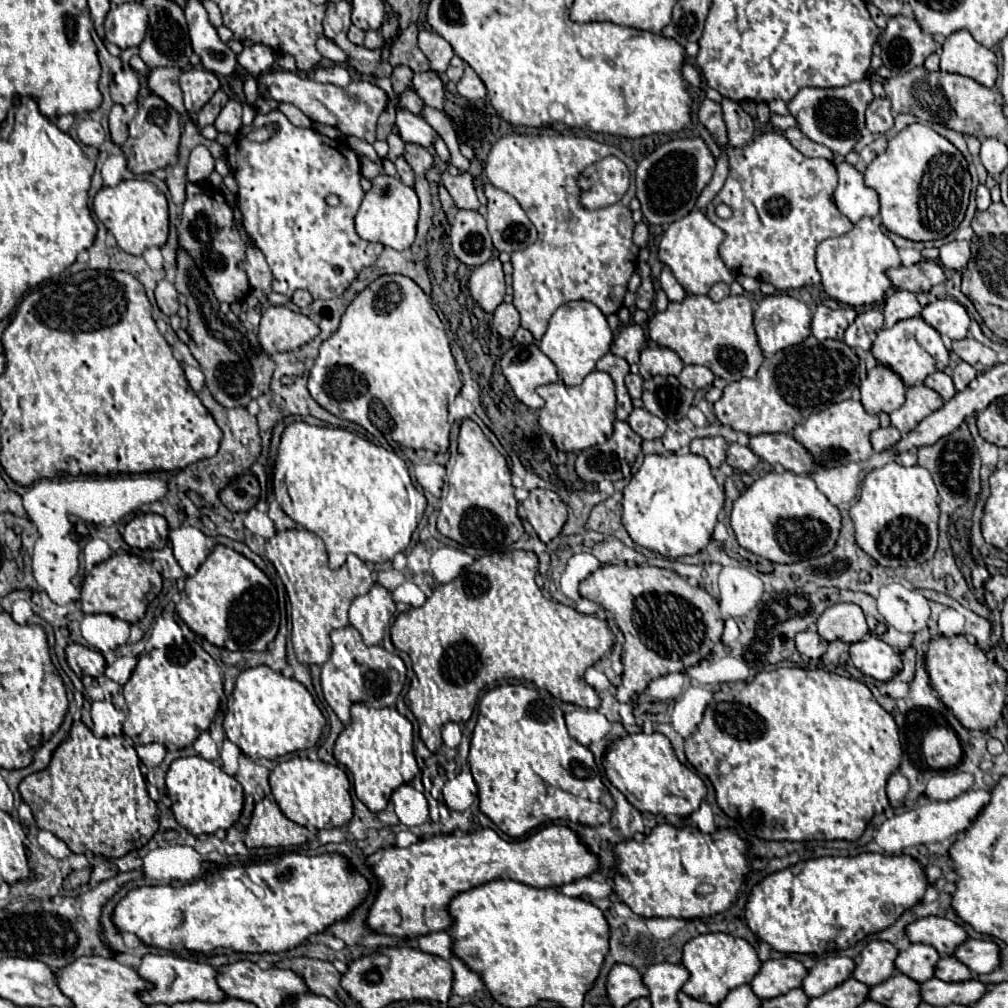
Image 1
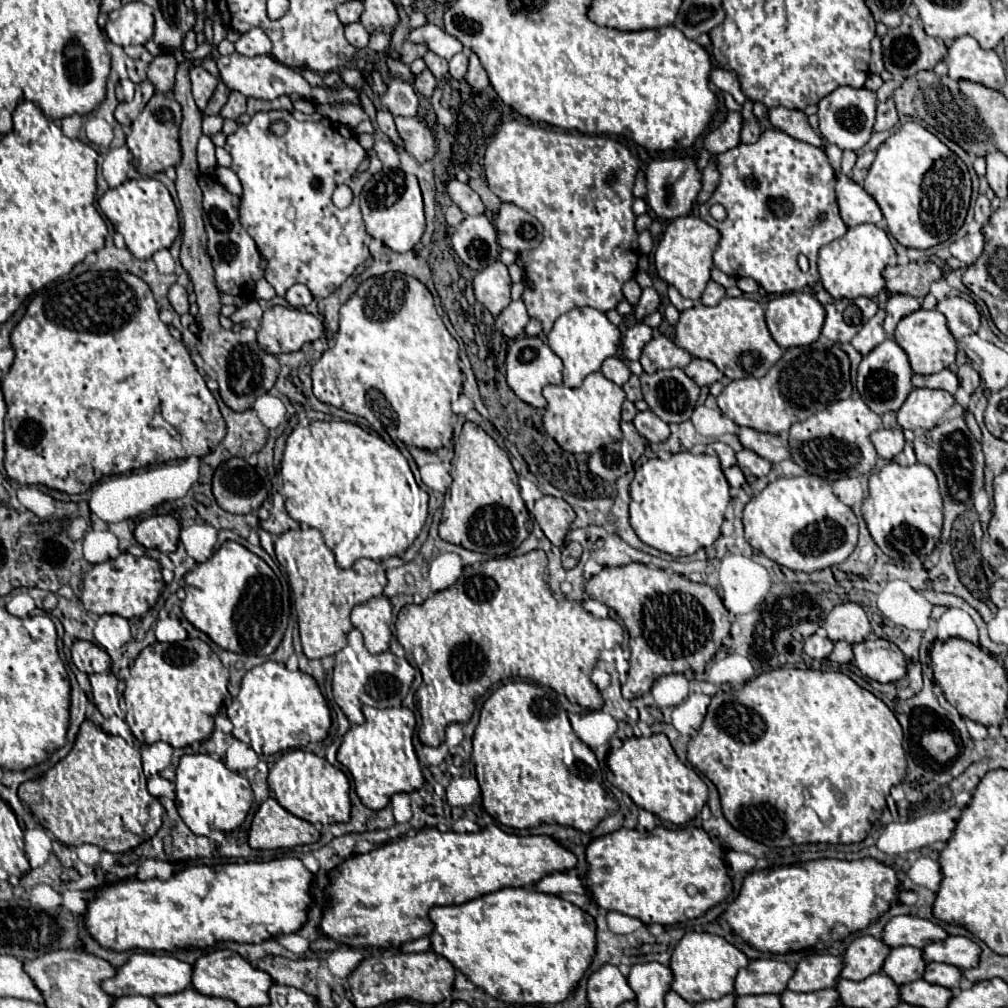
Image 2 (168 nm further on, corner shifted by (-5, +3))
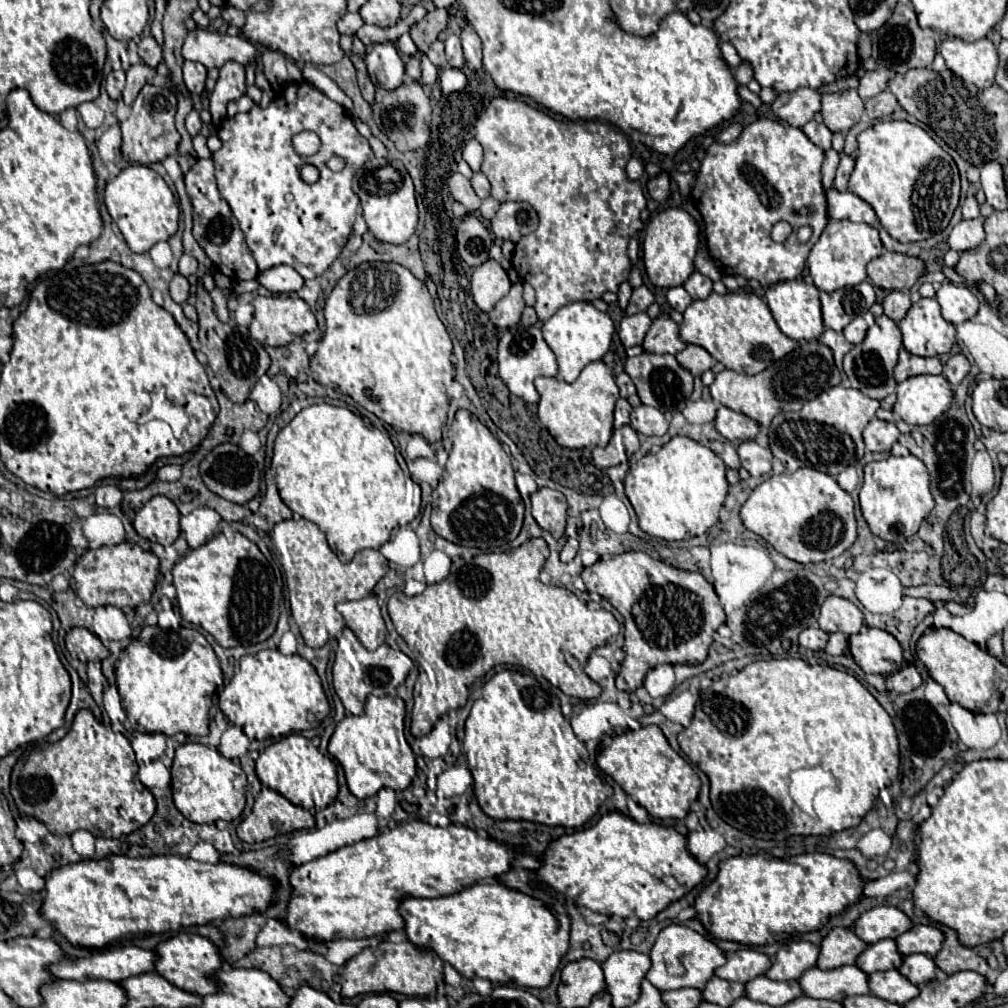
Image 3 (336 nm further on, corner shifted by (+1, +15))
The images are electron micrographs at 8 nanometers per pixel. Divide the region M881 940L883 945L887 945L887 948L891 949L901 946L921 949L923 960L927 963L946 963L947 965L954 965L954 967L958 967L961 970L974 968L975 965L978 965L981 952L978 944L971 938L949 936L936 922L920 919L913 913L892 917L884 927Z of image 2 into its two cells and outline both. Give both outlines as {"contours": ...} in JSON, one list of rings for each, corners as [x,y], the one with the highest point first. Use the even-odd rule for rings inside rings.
{"contours":[[[[911,913],[892,917],[884,927],[881,940],[891,949],[901,946],[923,949],[930,942],[942,941],[946,937],[949,935],[936,922],[920,919]]],[[[966,936],[942,938],[942,941],[933,941],[923,946],[921,951],[923,960],[927,963],[946,963],[961,970],[978,965],[981,952],[978,944]]]]}

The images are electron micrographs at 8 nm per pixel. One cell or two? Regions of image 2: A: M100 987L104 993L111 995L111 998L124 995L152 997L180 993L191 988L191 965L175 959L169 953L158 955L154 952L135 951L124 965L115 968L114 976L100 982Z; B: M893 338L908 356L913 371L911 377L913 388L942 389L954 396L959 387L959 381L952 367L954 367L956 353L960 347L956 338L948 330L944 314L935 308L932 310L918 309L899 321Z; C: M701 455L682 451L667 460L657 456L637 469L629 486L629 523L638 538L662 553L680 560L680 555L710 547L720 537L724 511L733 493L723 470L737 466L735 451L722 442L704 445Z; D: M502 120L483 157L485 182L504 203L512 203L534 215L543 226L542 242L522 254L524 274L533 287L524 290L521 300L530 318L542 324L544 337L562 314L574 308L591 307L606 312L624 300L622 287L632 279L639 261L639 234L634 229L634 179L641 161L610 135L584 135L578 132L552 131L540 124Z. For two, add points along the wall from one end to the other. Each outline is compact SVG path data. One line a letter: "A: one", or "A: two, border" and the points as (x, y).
A: one
B: two, border (951, 368), (942, 368), (929, 374), (913, 374)
C: two, border (702, 452), (714, 455), (719, 460), (723, 469)
D: one

